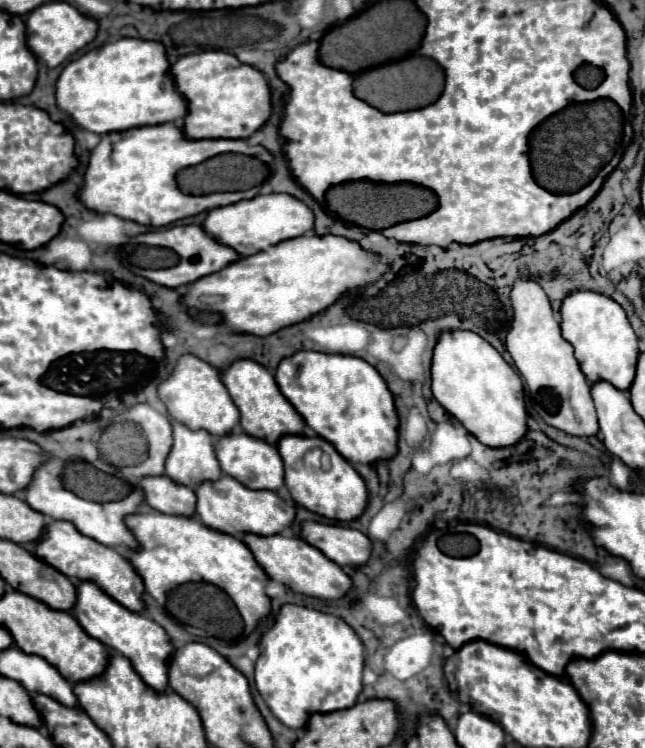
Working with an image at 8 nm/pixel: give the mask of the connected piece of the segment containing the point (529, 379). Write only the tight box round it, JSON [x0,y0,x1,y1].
[506,279,598,437]

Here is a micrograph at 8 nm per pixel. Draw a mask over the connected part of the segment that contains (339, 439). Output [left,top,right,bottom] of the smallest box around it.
[276,351,398,463]

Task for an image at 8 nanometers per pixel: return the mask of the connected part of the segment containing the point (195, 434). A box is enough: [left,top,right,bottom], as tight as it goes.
[166,423,222,489]

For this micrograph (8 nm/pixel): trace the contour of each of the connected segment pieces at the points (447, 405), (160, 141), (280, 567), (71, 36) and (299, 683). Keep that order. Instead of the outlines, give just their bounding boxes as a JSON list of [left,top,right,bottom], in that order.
[[432,331,528,447],[80,123,266,227],[242,535,352,601],[26,1,98,67],[256,605,364,729]]

